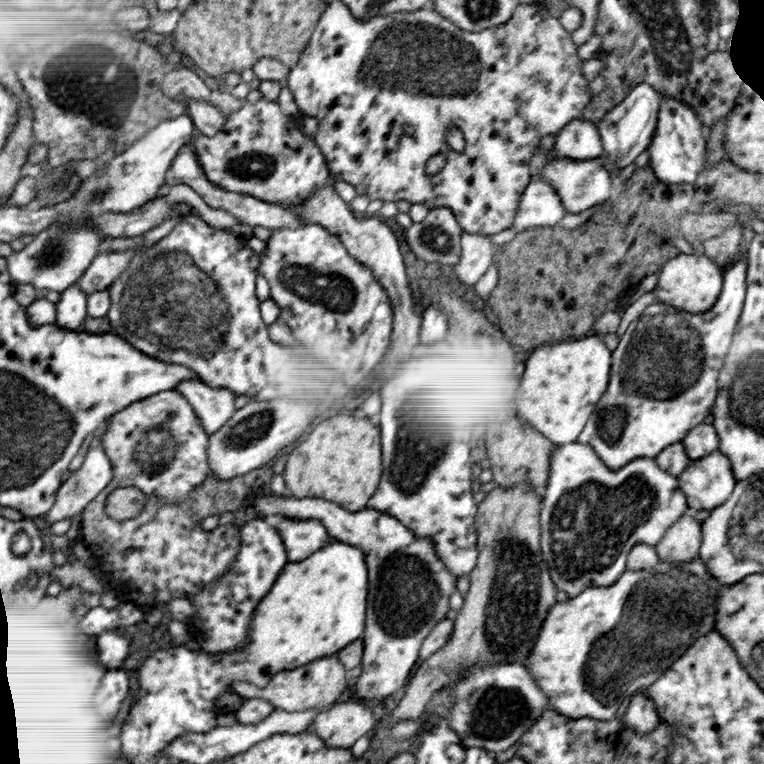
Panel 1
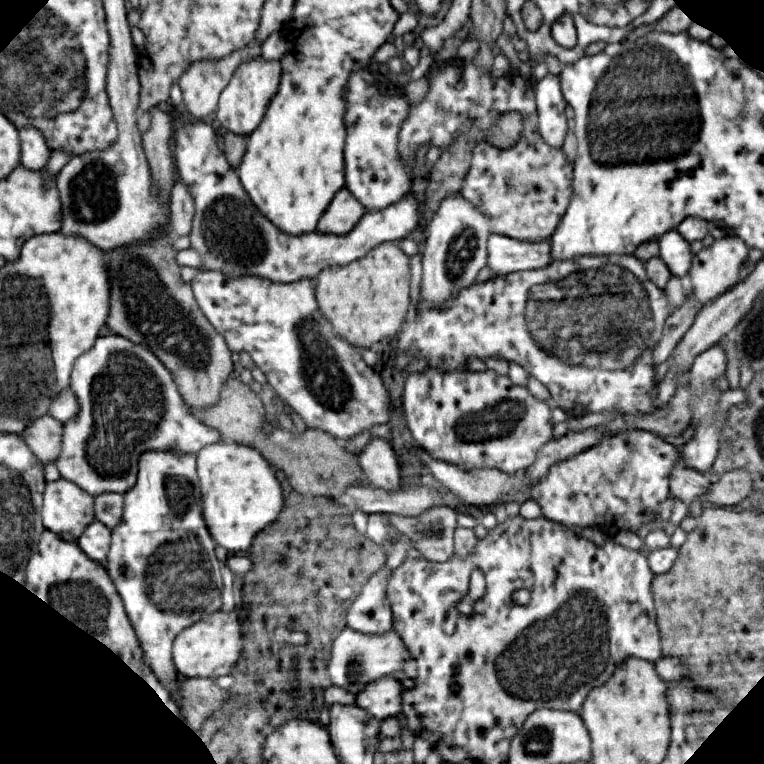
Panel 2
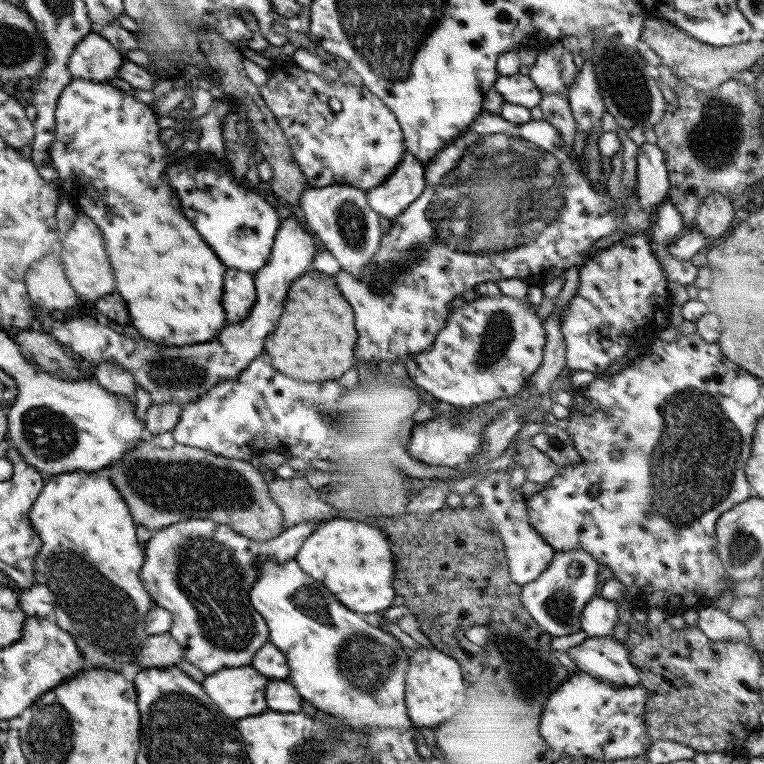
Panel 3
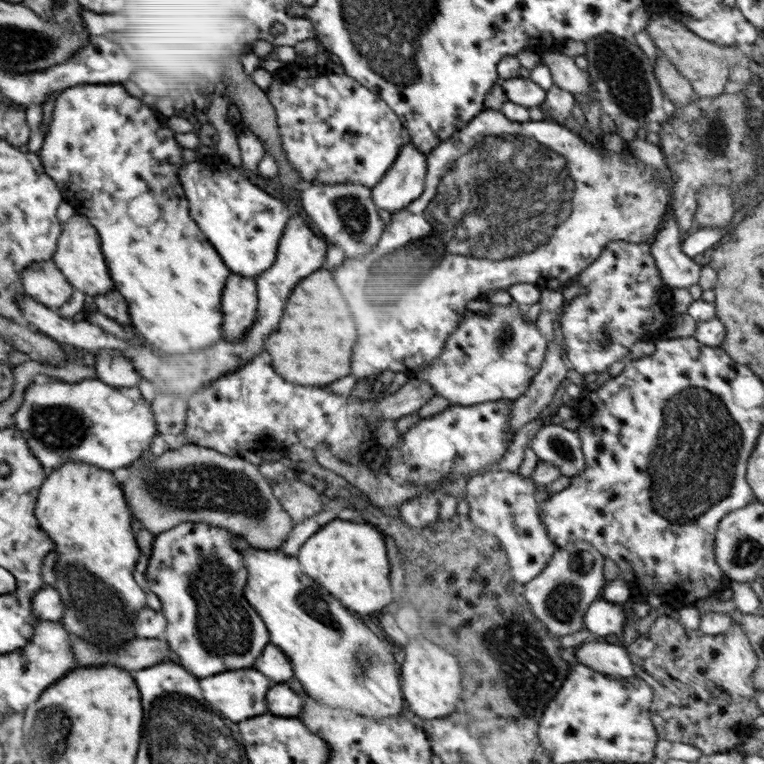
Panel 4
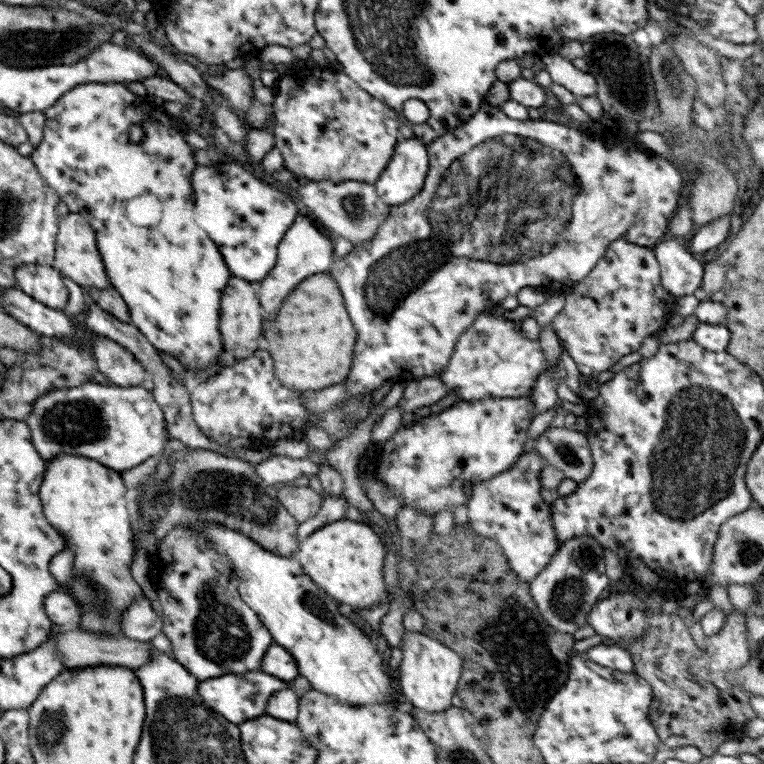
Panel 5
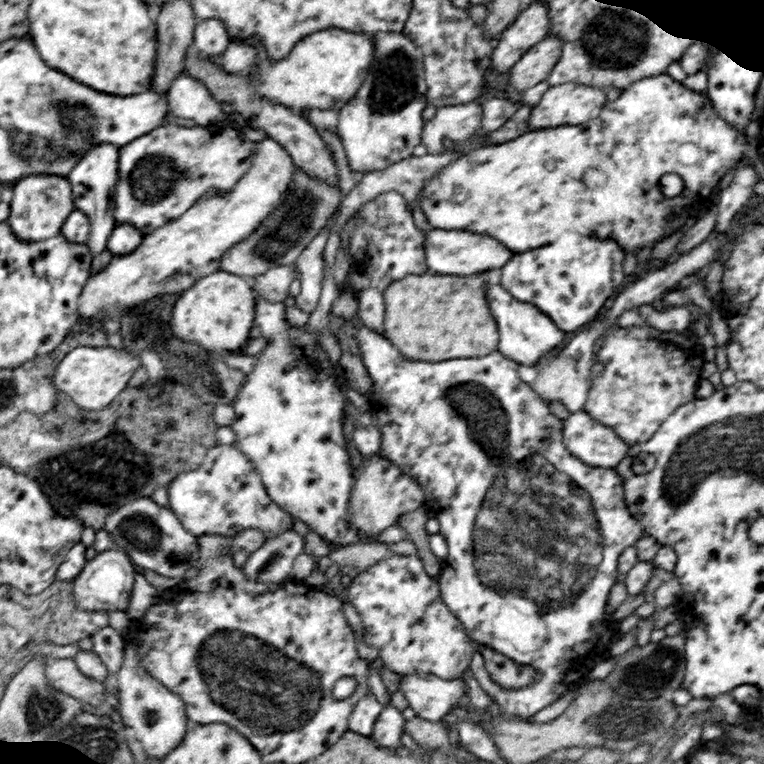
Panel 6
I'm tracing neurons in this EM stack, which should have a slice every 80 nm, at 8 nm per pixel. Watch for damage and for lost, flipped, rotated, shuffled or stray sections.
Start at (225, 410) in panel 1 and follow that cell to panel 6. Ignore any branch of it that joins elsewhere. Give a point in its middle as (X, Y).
(597, 446)

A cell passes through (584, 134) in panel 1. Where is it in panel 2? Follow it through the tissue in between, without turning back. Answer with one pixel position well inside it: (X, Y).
(381, 699)

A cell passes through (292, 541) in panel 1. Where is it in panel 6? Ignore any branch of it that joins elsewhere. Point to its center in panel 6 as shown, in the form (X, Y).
(458, 252)

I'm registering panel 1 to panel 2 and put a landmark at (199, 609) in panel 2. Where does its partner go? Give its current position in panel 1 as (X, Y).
(667, 320)

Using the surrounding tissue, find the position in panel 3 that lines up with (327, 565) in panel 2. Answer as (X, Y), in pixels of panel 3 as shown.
(466, 554)

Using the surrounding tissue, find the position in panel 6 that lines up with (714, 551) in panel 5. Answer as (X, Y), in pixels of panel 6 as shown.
(157, 679)

